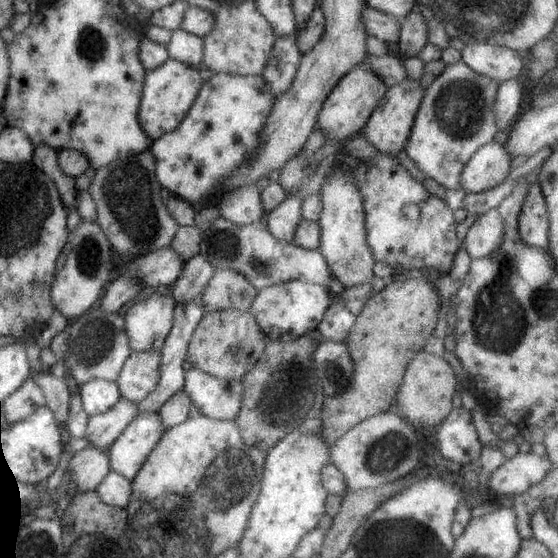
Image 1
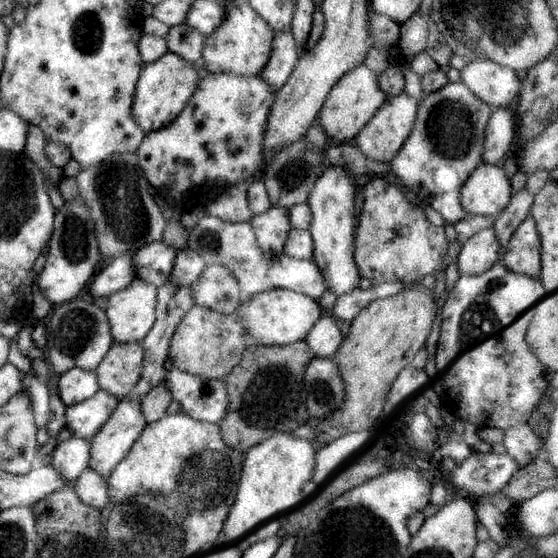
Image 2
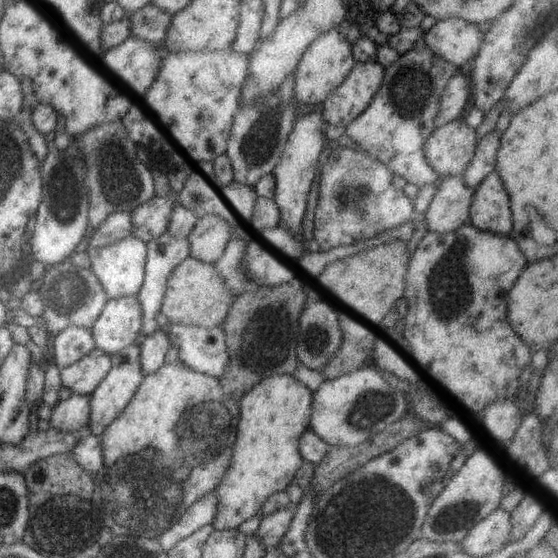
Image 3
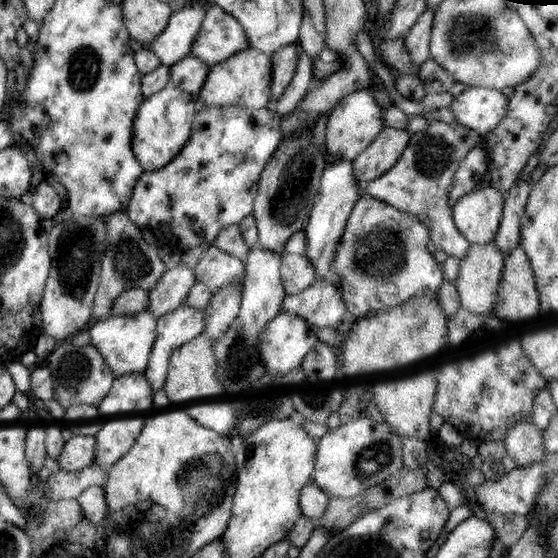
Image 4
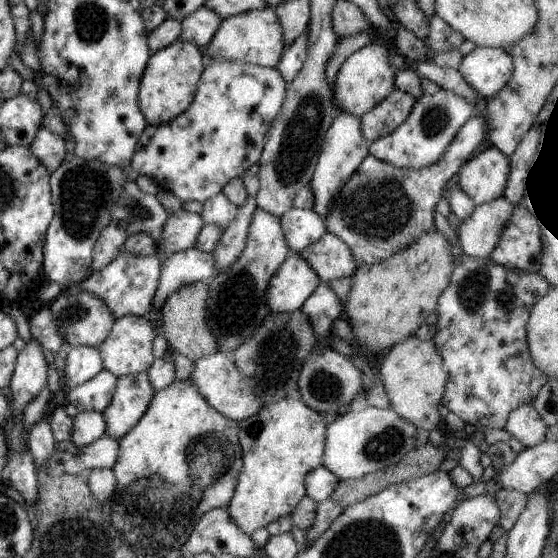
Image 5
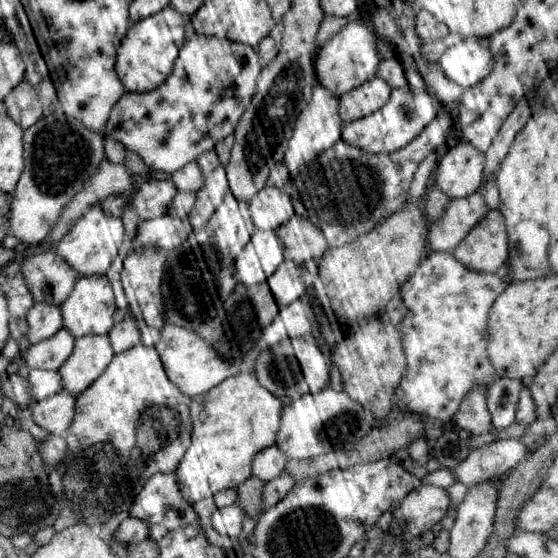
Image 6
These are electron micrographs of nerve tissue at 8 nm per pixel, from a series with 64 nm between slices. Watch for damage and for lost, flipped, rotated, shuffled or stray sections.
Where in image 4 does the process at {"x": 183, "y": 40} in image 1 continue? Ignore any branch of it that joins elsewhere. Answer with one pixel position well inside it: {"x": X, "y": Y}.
{"x": 188, "y": 75}

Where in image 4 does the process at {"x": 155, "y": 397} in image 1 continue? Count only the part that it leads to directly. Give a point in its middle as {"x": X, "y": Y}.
{"x": 183, "y": 324}

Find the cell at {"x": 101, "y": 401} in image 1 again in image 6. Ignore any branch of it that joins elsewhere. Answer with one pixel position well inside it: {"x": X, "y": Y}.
{"x": 45, "y": 320}

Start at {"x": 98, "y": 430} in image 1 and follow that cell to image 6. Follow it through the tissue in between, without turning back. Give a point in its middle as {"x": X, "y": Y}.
{"x": 49, "y": 355}

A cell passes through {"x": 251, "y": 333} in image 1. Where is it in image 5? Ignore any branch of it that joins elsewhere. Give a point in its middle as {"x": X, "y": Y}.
{"x": 184, "y": 324}

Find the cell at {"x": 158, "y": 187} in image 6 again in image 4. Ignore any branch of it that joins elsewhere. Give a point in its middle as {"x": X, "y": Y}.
{"x": 170, "y": 293}

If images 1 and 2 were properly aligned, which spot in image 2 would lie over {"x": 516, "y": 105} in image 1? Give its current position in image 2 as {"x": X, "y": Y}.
{"x": 512, "y": 131}

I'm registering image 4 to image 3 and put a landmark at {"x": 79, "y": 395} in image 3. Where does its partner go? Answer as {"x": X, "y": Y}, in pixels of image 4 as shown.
{"x": 76, "y": 442}

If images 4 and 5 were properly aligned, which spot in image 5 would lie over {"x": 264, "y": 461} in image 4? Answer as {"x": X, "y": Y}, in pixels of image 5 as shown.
{"x": 267, "y": 443}

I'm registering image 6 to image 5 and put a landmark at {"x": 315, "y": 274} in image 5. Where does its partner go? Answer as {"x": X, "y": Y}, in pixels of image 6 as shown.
{"x": 277, "y": 255}

